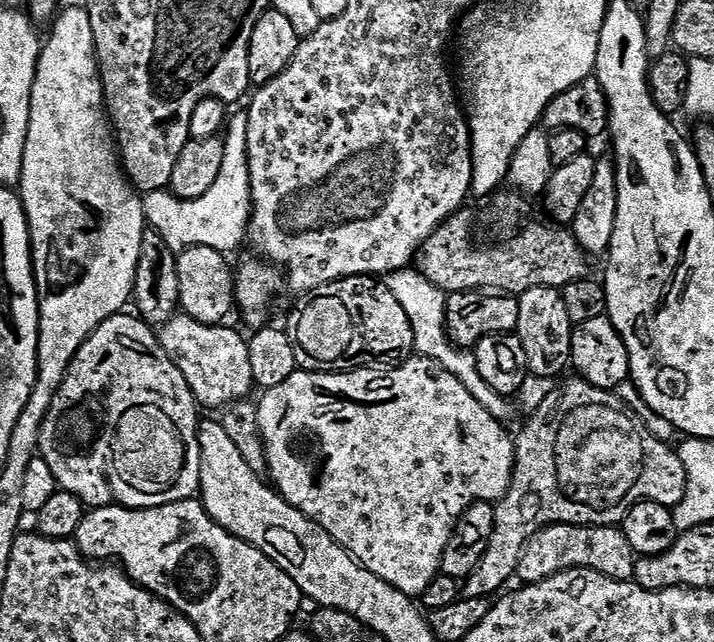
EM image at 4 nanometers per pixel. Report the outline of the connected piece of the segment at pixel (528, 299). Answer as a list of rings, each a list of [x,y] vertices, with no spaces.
[[[536,287],[519,295],[520,309],[518,310],[518,326],[515,335],[520,337],[522,350],[526,350],[528,371],[533,377],[541,376],[548,380],[551,376],[560,376],[569,371],[572,362],[572,329],[574,327],[570,315],[566,312],[566,303],[559,289],[550,287]]]

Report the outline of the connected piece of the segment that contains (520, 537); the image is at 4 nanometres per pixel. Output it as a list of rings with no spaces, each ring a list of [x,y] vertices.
[[[575,382],[569,388],[561,390],[557,396],[549,398],[545,404],[540,404],[536,408],[536,413],[532,416],[532,421],[521,430],[520,436],[515,437],[516,442],[516,468],[512,472],[512,481],[508,487],[508,493],[495,505],[496,517],[494,518],[494,534],[490,534],[490,546],[486,546],[486,554],[482,554],[482,562],[478,562],[478,566],[474,570],[474,574],[470,574],[468,579],[463,581],[462,590],[464,596],[470,598],[478,598],[479,596],[491,597],[492,592],[499,593],[504,583],[515,577],[516,567],[520,561],[520,555],[524,553],[524,547],[528,539],[539,532],[542,528],[548,528],[551,524],[587,524],[589,526],[616,526],[625,518],[628,511],[640,504],[644,500],[649,500],[655,504],[661,504],[667,508],[676,508],[678,502],[682,502],[686,494],[686,466],[682,466],[682,458],[679,451],[671,443],[654,438],[654,434],[650,434],[650,430],[646,430],[646,426],[641,420],[628,413],[626,402],[622,402],[619,395],[606,394],[605,389],[596,388],[593,384],[583,382]]]

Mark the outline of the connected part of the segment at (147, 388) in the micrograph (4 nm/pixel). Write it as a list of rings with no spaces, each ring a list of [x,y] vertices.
[[[128,315],[111,316],[106,322],[102,322],[102,326],[98,326],[98,330],[94,330],[94,334],[90,334],[90,338],[86,338],[86,342],[78,350],[78,354],[74,354],[58,394],[54,394],[52,405],[42,422],[42,430],[40,431],[39,459],[44,460],[46,466],[50,466],[50,470],[54,470],[56,483],[63,491],[74,494],[84,501],[85,505],[92,508],[107,508],[109,506],[157,508],[158,506],[173,504],[179,500],[193,499],[200,491],[199,467],[184,468],[187,466],[188,460],[196,462],[200,458],[198,415],[196,416],[197,402],[192,397],[192,391],[182,374],[182,370],[178,370],[178,366],[168,357],[166,350],[161,346],[160,337],[154,331],[153,325],[145,324],[139,315]]]

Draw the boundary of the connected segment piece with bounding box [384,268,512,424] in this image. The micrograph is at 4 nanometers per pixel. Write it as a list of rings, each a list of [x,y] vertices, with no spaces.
[[[407,268],[402,271],[389,273],[385,277],[384,283],[394,298],[402,304],[406,316],[410,318],[411,328],[415,334],[415,353],[423,359],[432,360],[452,373],[466,390],[482,406],[485,407],[494,419],[500,423],[507,423],[512,416],[512,402],[505,396],[498,394],[496,390],[491,389],[478,372],[477,358],[473,351],[469,349],[460,349],[451,343],[448,339],[447,325],[445,322],[445,306],[447,304],[447,293],[435,287],[429,280],[416,271],[414,268]]]

